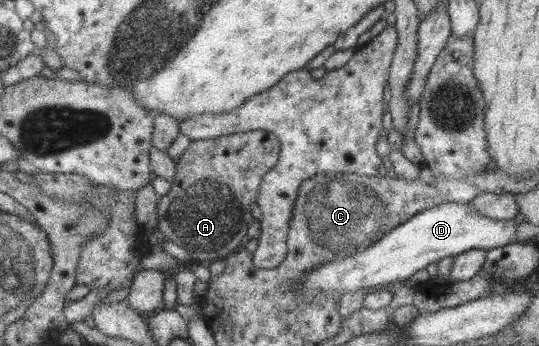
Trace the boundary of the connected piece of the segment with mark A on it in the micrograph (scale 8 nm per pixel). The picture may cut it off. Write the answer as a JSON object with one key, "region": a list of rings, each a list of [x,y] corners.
{"region":[[[246,131],[241,133],[234,133],[224,136],[217,136],[213,139],[190,141],[188,148],[185,149],[182,157],[177,162],[177,169],[173,179],[171,180],[170,192],[166,196],[158,197],[156,204],[156,212],[159,222],[161,223],[161,230],[164,235],[173,239],[173,241],[182,248],[188,251],[190,258],[189,265],[199,263],[202,260],[224,260],[226,256],[241,250],[245,241],[249,224],[254,219],[250,211],[250,204],[257,201],[260,194],[262,177],[274,167],[279,159],[281,147],[277,136],[272,131]]]}

